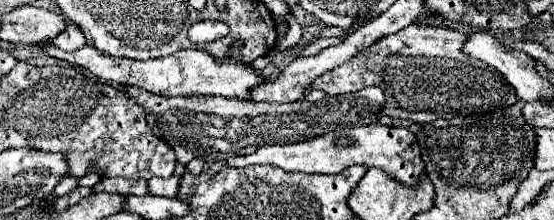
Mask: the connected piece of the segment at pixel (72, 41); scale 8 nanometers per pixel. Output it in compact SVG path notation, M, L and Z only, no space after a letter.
M66 23L66 29L56 37L52 39L56 43L56 47L64 49L64 51L76 51L80 47L86 45L86 39L84 39L84 33L74 25L74 23Z

